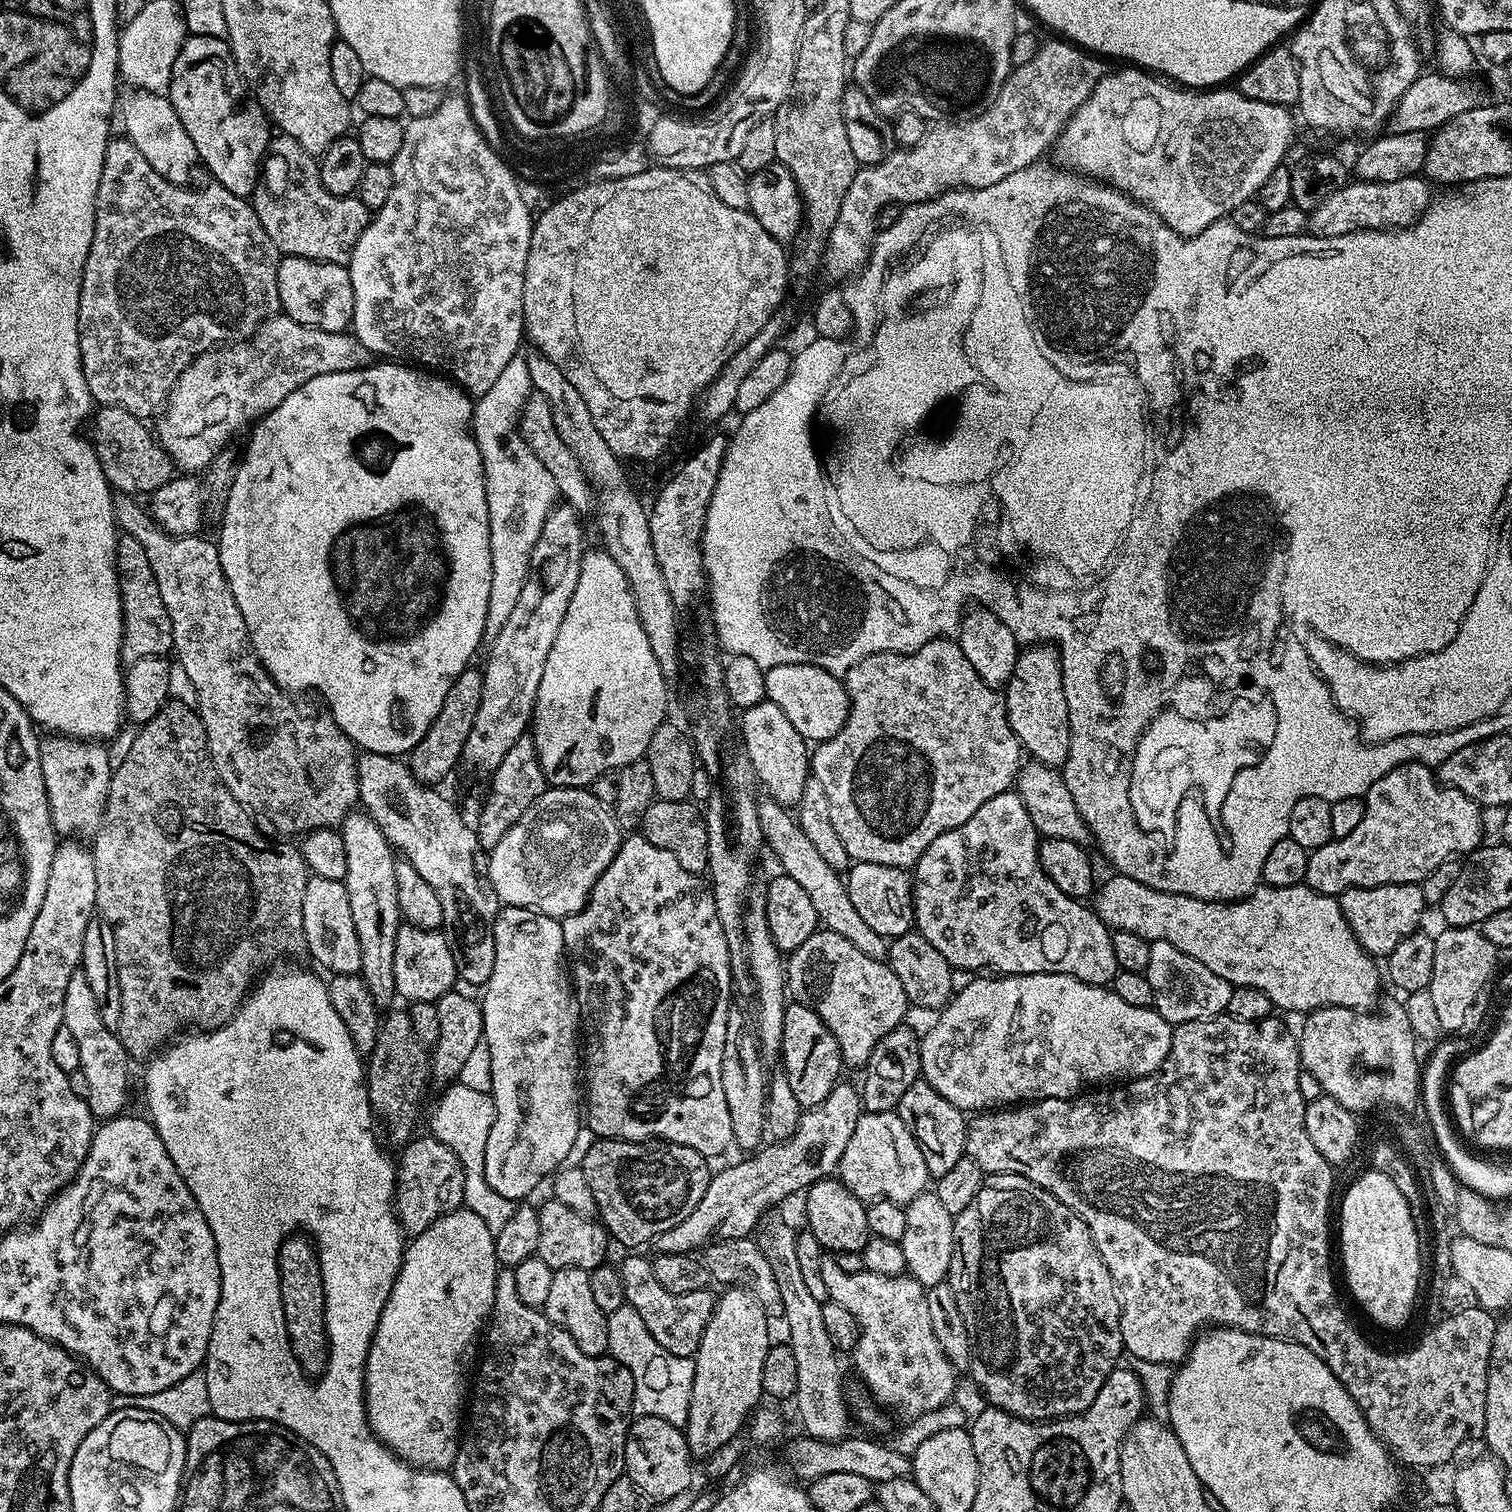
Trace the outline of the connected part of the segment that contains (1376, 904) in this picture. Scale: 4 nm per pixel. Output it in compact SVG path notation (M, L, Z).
M1383 884L1340 893L1340 909L1358 942L1373 958L1386 958L1402 938L1421 927L1426 905L1420 884Z

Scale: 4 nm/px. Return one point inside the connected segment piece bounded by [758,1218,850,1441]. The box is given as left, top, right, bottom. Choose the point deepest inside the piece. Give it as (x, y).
(819, 1398)

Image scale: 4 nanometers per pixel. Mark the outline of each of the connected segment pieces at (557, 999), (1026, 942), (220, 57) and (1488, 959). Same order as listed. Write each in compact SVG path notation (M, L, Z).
M504 906L496 915L494 942L494 970L482 988L483 1043L489 1050L489 1068L492 1071L490 1093L496 1107L496 1117L487 1130L484 1178L491 1190L500 1192L506 1199L520 1202L567 1161L564 1159L571 1154L580 1136L582 1088L576 1085L576 1079L579 1081L582 1076L582 1048L578 1043L578 1009L574 1003L574 989L566 971L561 921L532 908Z
M1015 790L998 794L994 798L990 798L990 802L982 802L982 806L978 806L978 810L974 810L974 814L970 814L970 818L966 818L966 822L962 822L962 826L946 830L946 834L938 834L938 838L934 838L934 842L930 842L930 846L926 846L922 858L918 858L912 876L912 915L915 931L919 932L922 938L926 938L942 954L943 958L946 958L946 962L952 969L965 968L966 971L972 972L968 974L979 973L976 972L979 968L996 968L992 970L1009 976L1057 972L1073 976L1087 984L1111 985L1112 979L1118 971L1114 958L1112 932L1096 917L1095 911L1089 905L1087 908L1084 902L1081 902L1077 897L1062 894L1062 890L1058 890L1058 886L1054 886L1054 882L1040 865L1041 839L1042 837L1037 832L1019 792Z
M189 35L184 41L166 96L193 139L199 161L208 167L215 183L230 194L251 197L260 179L260 169L270 139L270 121L260 105L250 102L244 79L232 57L227 39Z
M1448 926L1443 930L1445 932L1437 931L1434 936L1434 974L1430 974L1426 991L1434 1002L1441 1033L1456 1034L1467 1022L1480 991L1487 986L1496 968L1498 949L1480 933L1479 927Z

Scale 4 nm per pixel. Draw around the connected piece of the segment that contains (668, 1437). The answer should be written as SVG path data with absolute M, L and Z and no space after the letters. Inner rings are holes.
M636 1416L629 1423L624 1447L624 1472L632 1485L640 1491L641 1497L659 1502L682 1494L692 1484L692 1463L694 1457L688 1450L688 1439L681 1429L666 1422L666 1418Z

